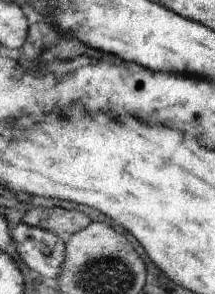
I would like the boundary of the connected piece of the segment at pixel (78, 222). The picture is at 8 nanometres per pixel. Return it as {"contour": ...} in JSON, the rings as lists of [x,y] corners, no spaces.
{"contour":[[[62,207],[29,208],[29,211],[23,216],[24,224],[55,232],[61,237],[78,233],[91,222],[91,218],[88,218],[84,212]]]}

